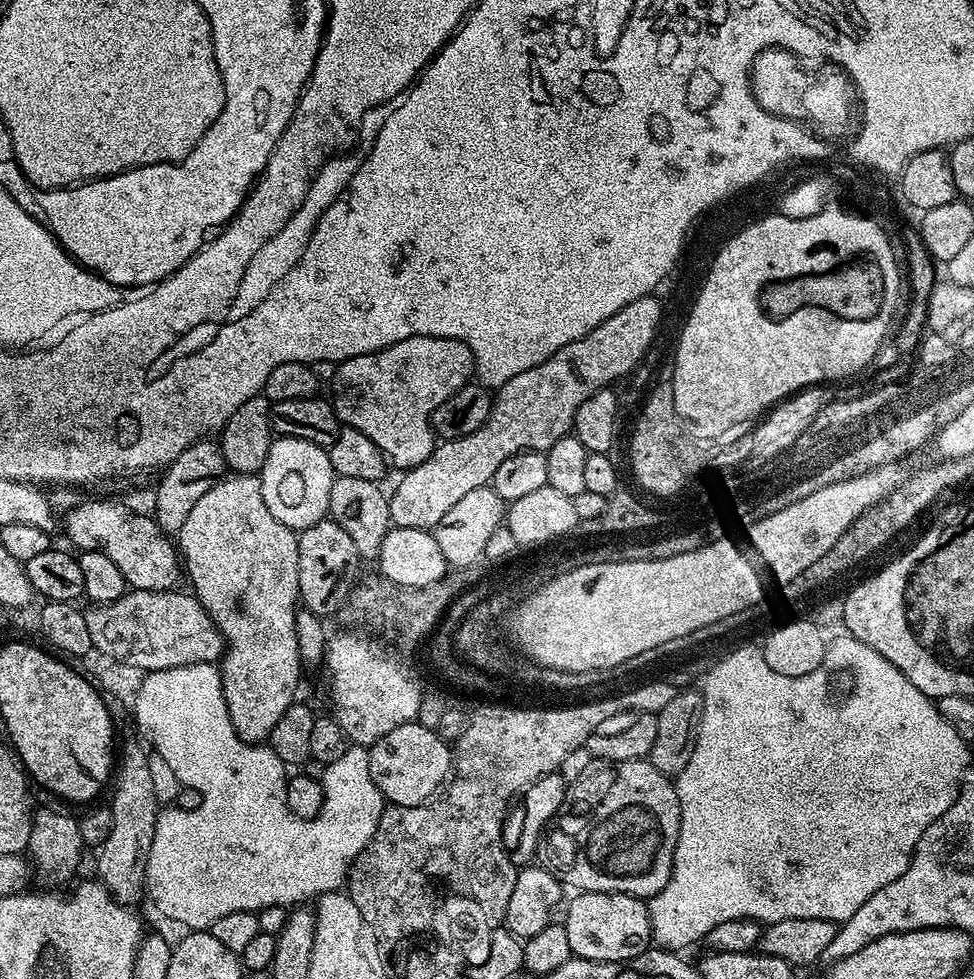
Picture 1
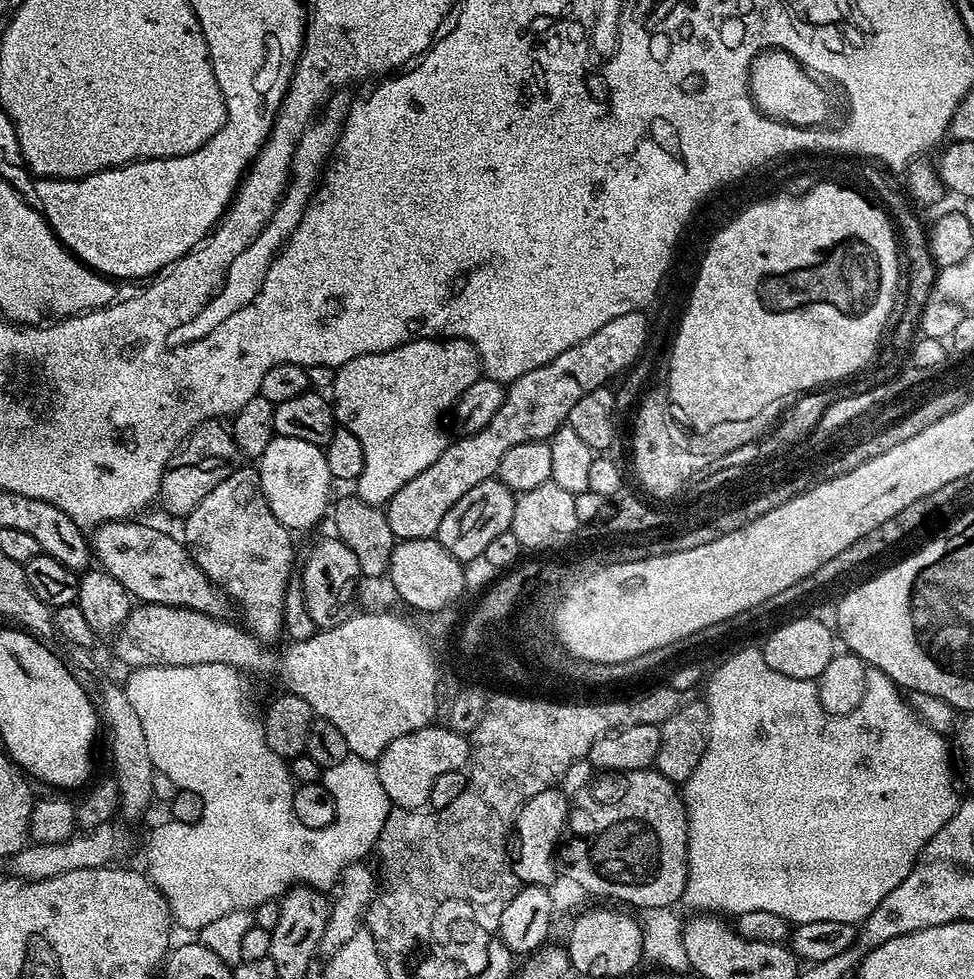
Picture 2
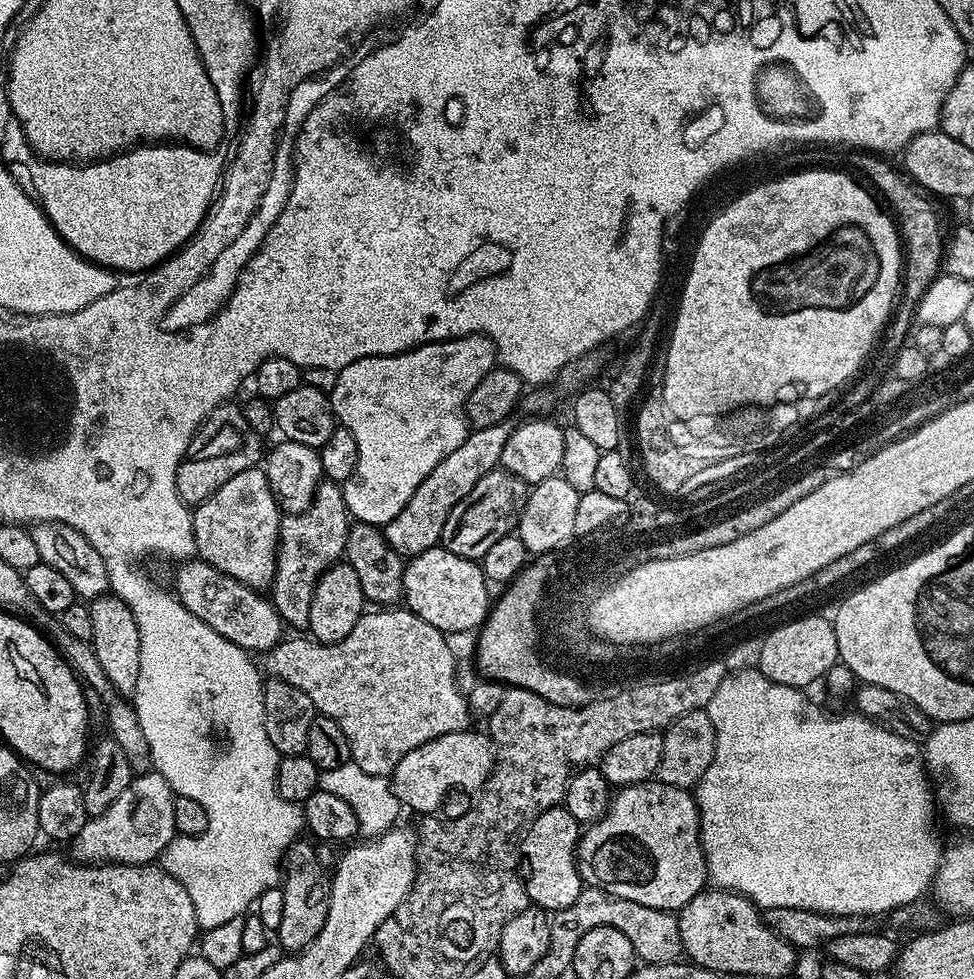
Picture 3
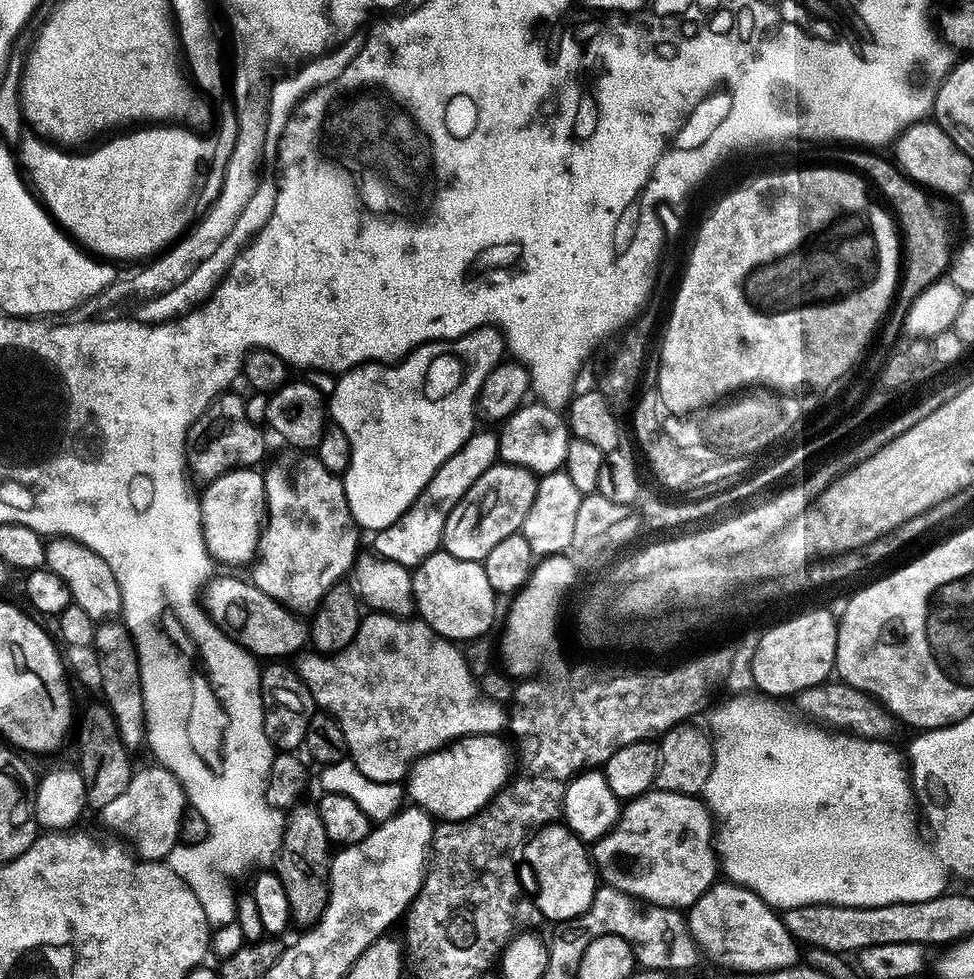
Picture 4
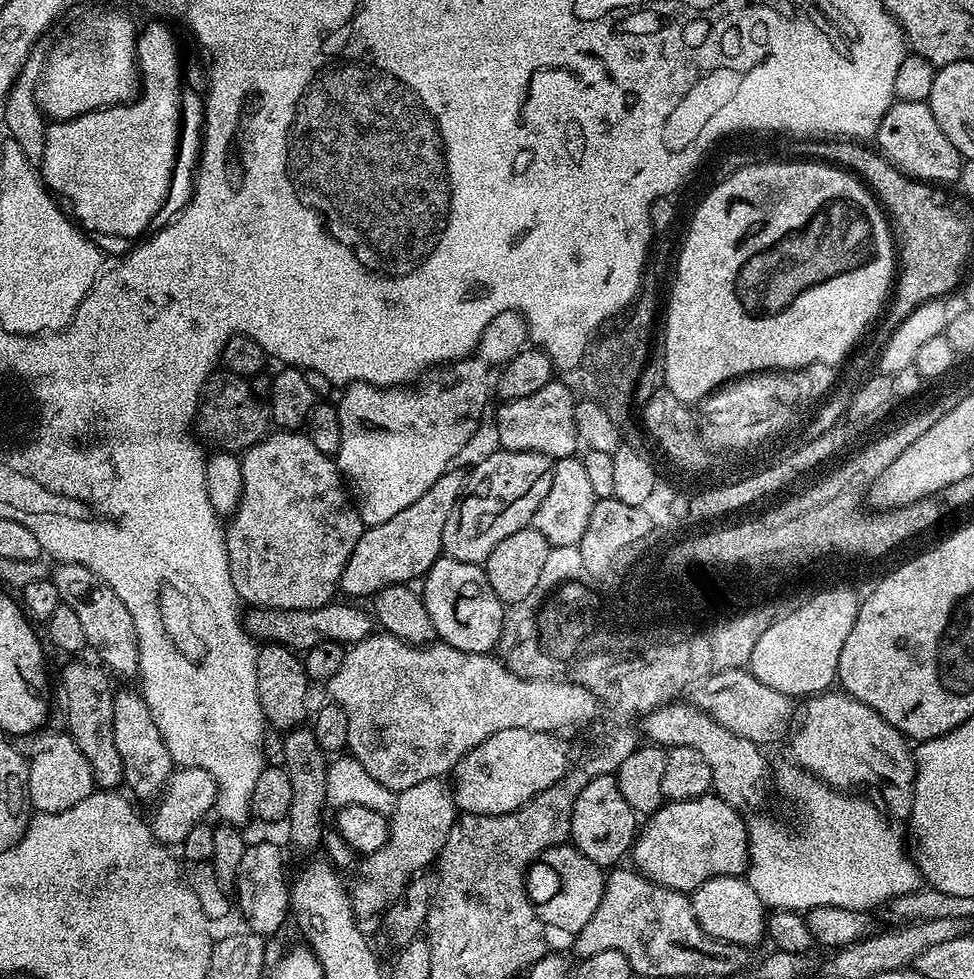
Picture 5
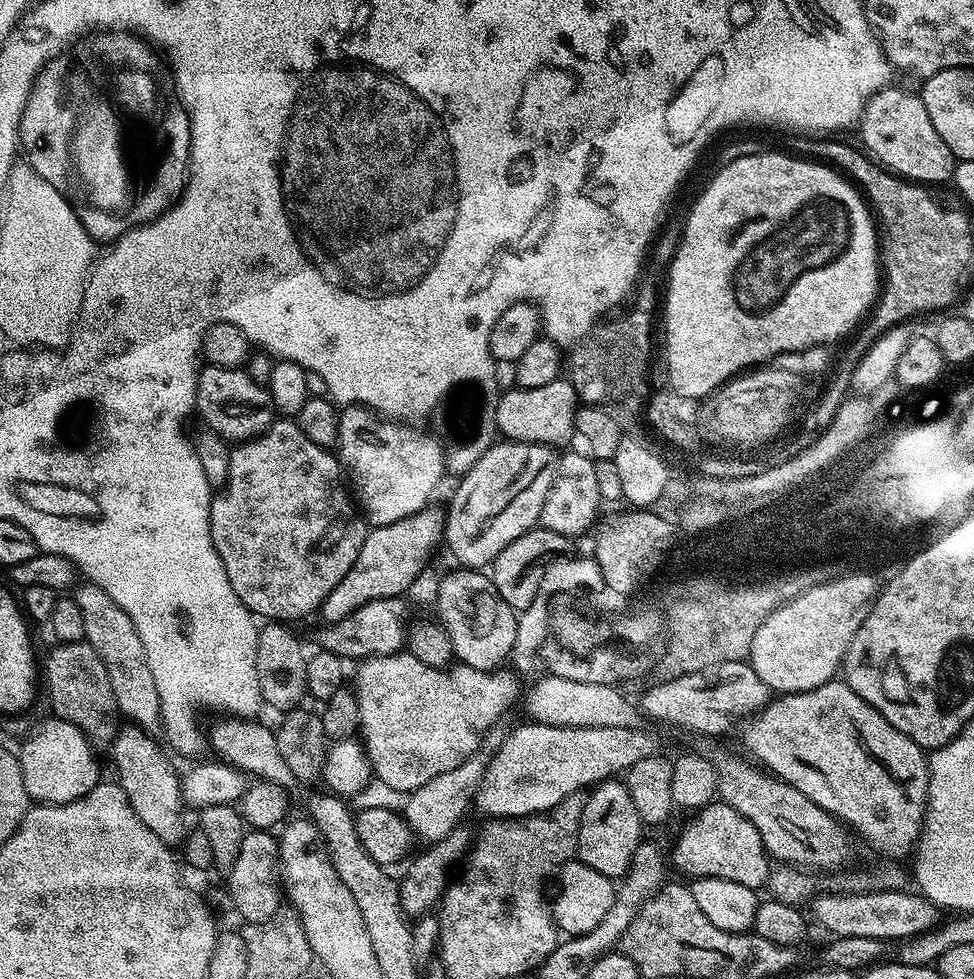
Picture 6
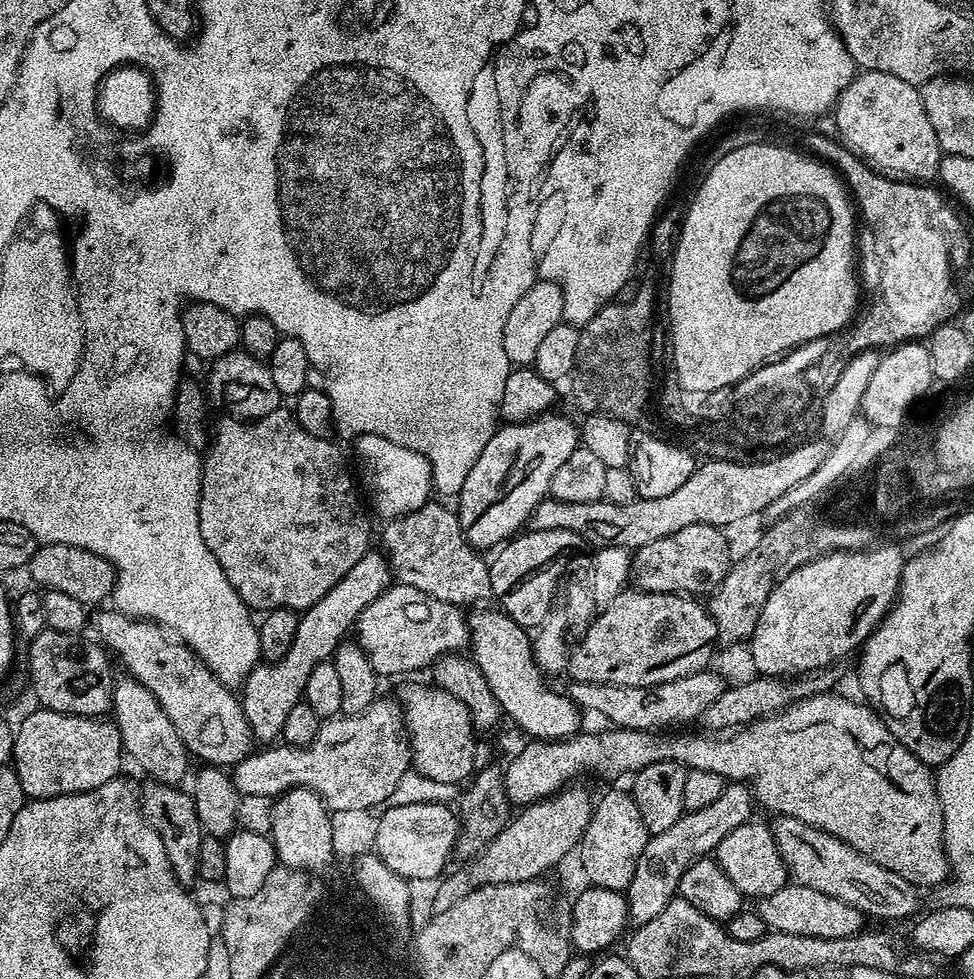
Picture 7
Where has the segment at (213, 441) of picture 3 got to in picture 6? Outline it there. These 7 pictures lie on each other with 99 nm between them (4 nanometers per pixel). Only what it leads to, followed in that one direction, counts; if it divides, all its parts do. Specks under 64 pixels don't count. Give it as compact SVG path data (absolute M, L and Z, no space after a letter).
M213 364L201 367L196 377L195 411L226 442L243 442L261 436L274 419L272 395L265 385L254 382L243 367L223 368Z

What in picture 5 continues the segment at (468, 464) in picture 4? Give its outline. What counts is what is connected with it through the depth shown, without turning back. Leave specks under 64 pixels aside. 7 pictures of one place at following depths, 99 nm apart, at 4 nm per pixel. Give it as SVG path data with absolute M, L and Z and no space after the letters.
M455 470L443 472L434 482L434 486L430 486L430 490L426 490L426 494L422 494L422 498L410 502L410 506L406 506L406 510L398 510L398 514L394 514L394 518L390 518L386 522L365 527L364 533L358 538L358 542L346 562L344 573L340 579L339 591L345 592L348 596L371 598L391 584L408 584L413 582L412 580L419 581L427 576L429 570L434 566L434 562L442 555L444 547L442 530L446 530L446 518L450 518L450 510L454 510L458 498L464 493L465 479L463 471L461 473L455 472Z

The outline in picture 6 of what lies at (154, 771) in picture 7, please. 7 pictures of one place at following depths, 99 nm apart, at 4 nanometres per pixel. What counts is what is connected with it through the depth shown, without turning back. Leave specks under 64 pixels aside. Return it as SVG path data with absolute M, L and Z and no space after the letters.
M91 582L84 584L74 592L74 599L78 602L82 619L86 622L84 640L95 650L98 658L102 658L102 666L106 666L106 674L110 674L110 687L114 690L114 702L118 702L120 715L140 731L156 734L162 728L160 695L158 685L154 682L154 674L150 674L150 666L146 662L142 638L138 630L134 630L134 622L130 622L122 606L118 606L118 602L114 602L114 598L106 594L106 590Z

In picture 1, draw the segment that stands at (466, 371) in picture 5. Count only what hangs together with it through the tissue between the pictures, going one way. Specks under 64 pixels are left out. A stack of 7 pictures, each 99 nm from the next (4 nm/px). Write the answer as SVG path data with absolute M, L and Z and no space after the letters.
M411 336L377 352L339 361L330 383L330 403L341 425L362 430L362 434L366 434L366 438L370 438L374 446L383 450L393 469L407 470L421 464L432 452L434 410L438 410L438 406L442 406L442 402L446 402L450 394L469 383L473 376L472 351L461 340L447 340L437 336Z

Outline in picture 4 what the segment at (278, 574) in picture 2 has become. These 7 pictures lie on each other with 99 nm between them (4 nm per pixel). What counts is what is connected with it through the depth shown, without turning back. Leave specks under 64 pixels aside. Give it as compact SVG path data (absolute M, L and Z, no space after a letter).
M255 467L234 468L203 485L200 496L200 521L204 541L213 561L245 564L253 559L262 527L264 477Z

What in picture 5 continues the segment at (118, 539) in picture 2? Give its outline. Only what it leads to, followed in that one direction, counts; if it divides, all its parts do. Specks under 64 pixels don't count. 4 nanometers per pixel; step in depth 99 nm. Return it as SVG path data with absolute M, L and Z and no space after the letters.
M329 602L322 608L294 612L283 612L273 608L252 608L249 616L247 613L243 617L244 631L252 637L253 641L283 644L285 648L291 648L297 654L307 654L311 648L325 642L351 646L373 635L374 624L367 611L359 612L348 604L336 603Z

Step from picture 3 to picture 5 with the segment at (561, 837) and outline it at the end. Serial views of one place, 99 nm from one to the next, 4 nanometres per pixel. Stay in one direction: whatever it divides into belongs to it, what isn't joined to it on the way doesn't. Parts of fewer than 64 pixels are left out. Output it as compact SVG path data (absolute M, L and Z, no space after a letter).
M553 843L551 848L544 851L543 863L548 863L548 868L560 879L560 889L543 905L539 905L540 920L549 929L557 928L560 932L575 934L582 930L598 910L604 897L606 876L601 865L596 864L586 854L582 854L571 843Z

